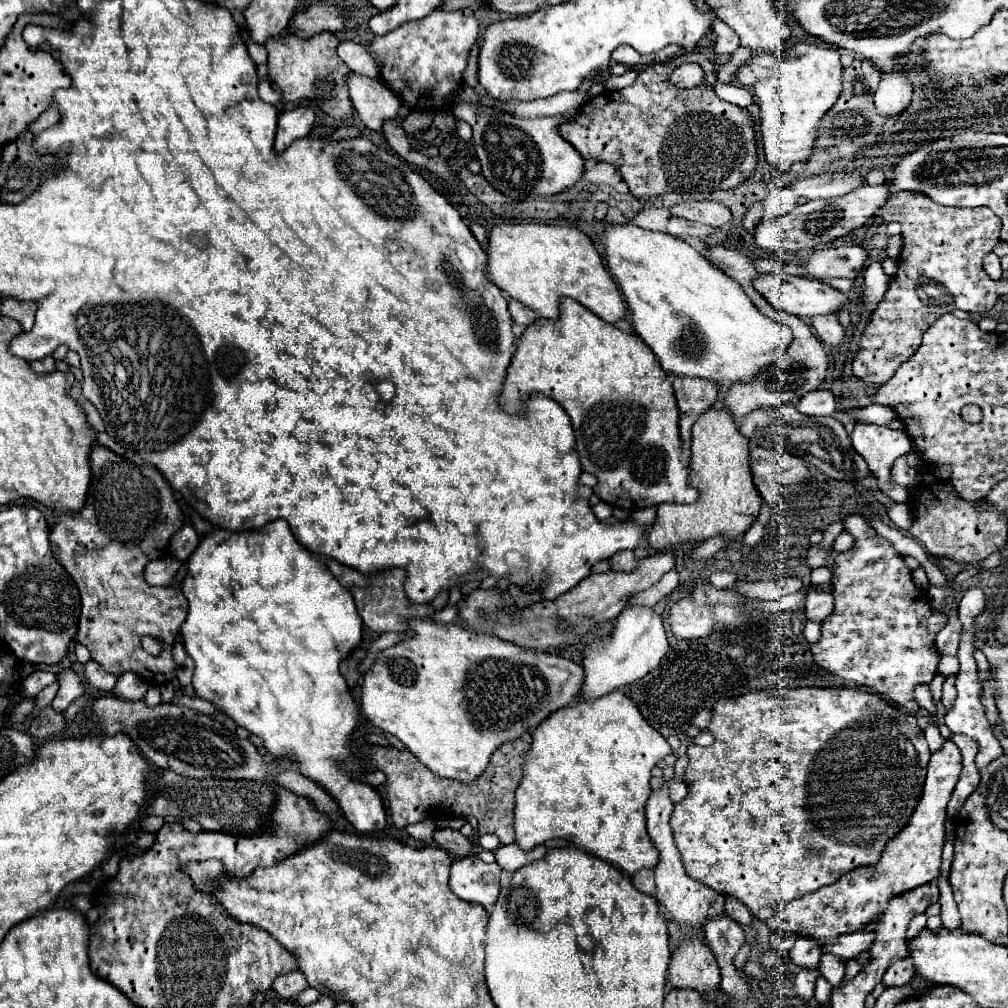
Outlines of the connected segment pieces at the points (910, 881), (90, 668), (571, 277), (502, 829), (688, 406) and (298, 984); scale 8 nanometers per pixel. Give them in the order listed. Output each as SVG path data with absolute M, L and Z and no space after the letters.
M945 741L945 745L931 755L925 789L915 815L911 817L911 823L907 823L907 827L895 839L891 839L891 843L887 843L883 859L875 867L857 867L855 871L843 875L839 881L787 903L767 921L769 929L793 931L797 935L813 937L821 945L833 943L839 935L859 931L871 919L879 917L883 913L883 907L887 907L887 899L891 895L899 895L911 887L933 881L939 875L941 847L945 841L945 807L959 781L961 769L959 747L953 741Z
M93 659L85 663L85 679L87 679L95 689L99 689L99 691L103 691L103 693L109 693L109 691L113 689L115 681L117 681L115 675L105 673L103 667L99 667L99 663L93 661Z
M499 223L491 227L487 239L487 279L537 315L557 319L561 297L579 301L609 323L625 315L625 303L617 283L605 269L589 237L579 229L543 223Z
M525 733L515 741L503 743L493 755L487 765L487 771L479 775L471 783L461 783L461 781L449 781L449 779L439 779L435 777L427 767L423 767L409 751L399 751L393 745L363 745L359 747L359 755L369 759L373 769L379 769L385 773L387 781L383 785L387 799L389 799L389 809L391 809L391 819L397 829L405 829L407 825L419 823L425 817L431 815L431 811L439 815L455 815L455 817L469 817L473 815L479 821L479 833L493 833L499 837L501 845L513 843L515 833L513 833L513 791L521 779L521 755L529 749L531 745L531 735Z
M671 375L671 383L679 407L679 427L683 439L683 461L689 459L691 447L691 425L697 417L707 411L717 399L717 383L703 377L679 377Z
M299 969L285 973L283 977L277 977L275 983L273 983L273 989L281 999L291 999L291 997L299 995L301 991L305 991L307 987L309 987L309 983Z

